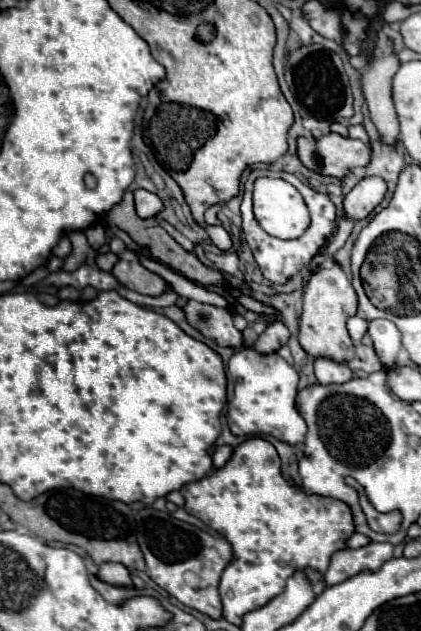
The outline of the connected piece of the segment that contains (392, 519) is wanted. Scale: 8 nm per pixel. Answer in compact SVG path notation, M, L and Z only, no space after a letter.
M347 477L345 479L347 485L355 487L359 491L359 501L361 501L361 507L367 515L367 523L373 531L377 533L397 533L399 531L399 525L401 525L401 513L399 511L391 511L391 513L379 513L369 501L367 501L367 493L363 493L363 487L353 479L353 477Z

